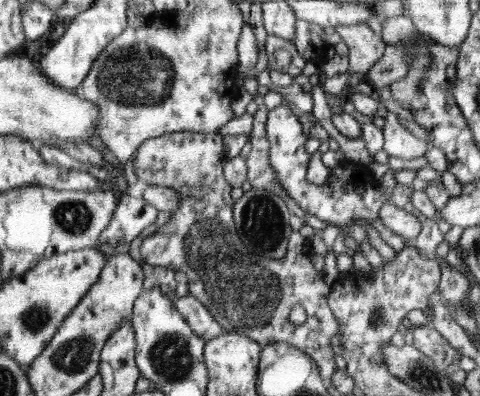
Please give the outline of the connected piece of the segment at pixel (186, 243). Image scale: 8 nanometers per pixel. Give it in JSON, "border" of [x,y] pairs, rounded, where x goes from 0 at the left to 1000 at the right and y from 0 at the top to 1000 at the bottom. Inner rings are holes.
{"border":[[[383,331],[342,338],[308,351],[277,389],[275,417],[285,452],[296,452],[300,462],[367,477],[379,503],[371,510],[367,530],[356,538],[354,556],[292,619],[296,654],[304,667],[358,674],[367,684],[379,684],[392,699],[398,742],[421,760],[421,770],[438,785],[467,836],[533,859],[544,874],[598,864],[648,899],[667,922],[673,955],[688,957],[700,922],[696,922],[696,886],[683,861],[688,851],[708,851],[708,806],[698,803],[696,788],[683,773],[683,755],[692,740],[690,720],[675,712],[673,687],[650,669],[650,624],[642,614],[642,601],[625,593],[619,581],[610,581],[604,591],[600,636],[583,654],[542,652],[510,624],[496,583],[488,578],[479,462],[465,439],[471,399],[463,391],[467,374],[463,348],[456,333],[419,338]],[[617,765],[635,778],[640,795],[627,828],[604,808],[604,785]]]}

